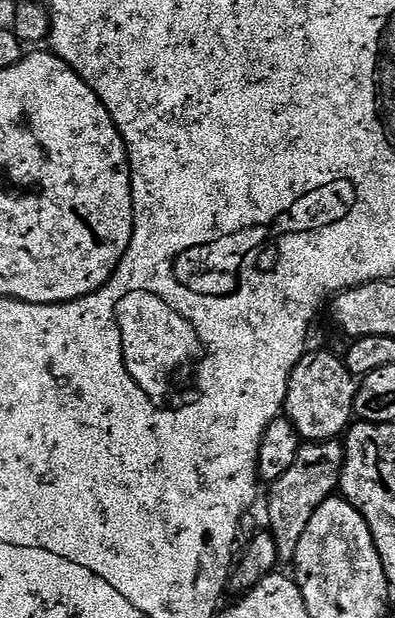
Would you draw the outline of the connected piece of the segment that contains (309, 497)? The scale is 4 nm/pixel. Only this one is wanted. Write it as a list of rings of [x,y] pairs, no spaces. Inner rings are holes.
[[[306,442],[299,449],[295,465],[279,477],[268,488],[269,490],[269,523],[273,539],[277,542],[277,558],[282,564],[292,564],[297,558],[299,543],[311,517],[323,501],[334,498],[341,485],[341,470],[345,464],[345,449],[340,442],[323,443]],[[273,526],[273,527],[272,527]]]

